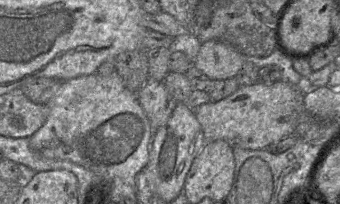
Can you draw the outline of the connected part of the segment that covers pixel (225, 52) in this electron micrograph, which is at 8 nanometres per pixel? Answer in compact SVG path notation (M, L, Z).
M210 40L201 44L194 66L211 80L234 78L247 57L228 43Z

